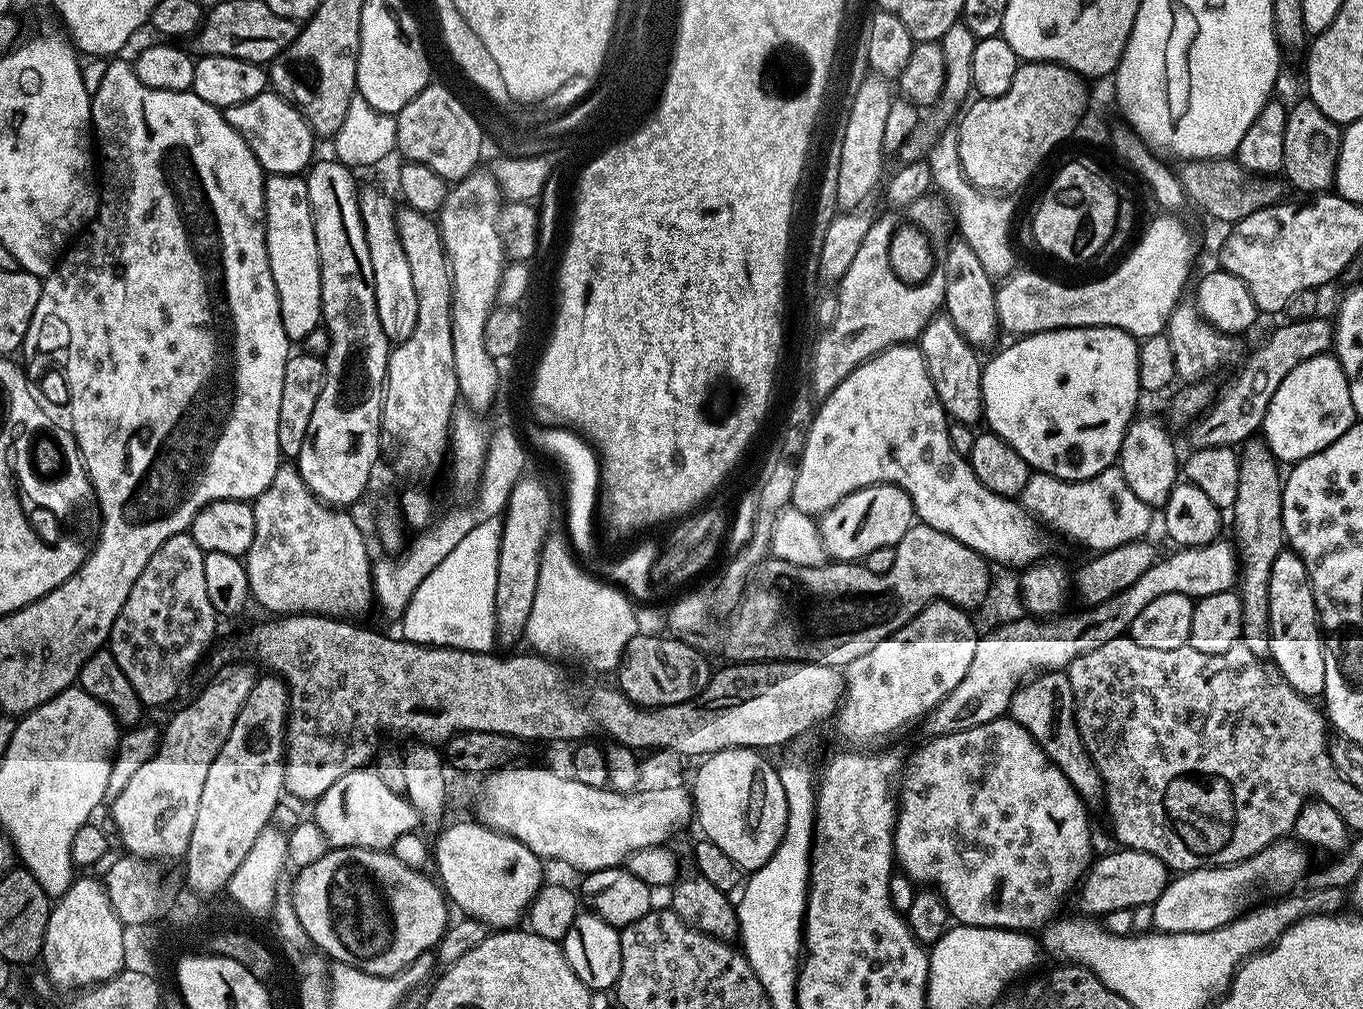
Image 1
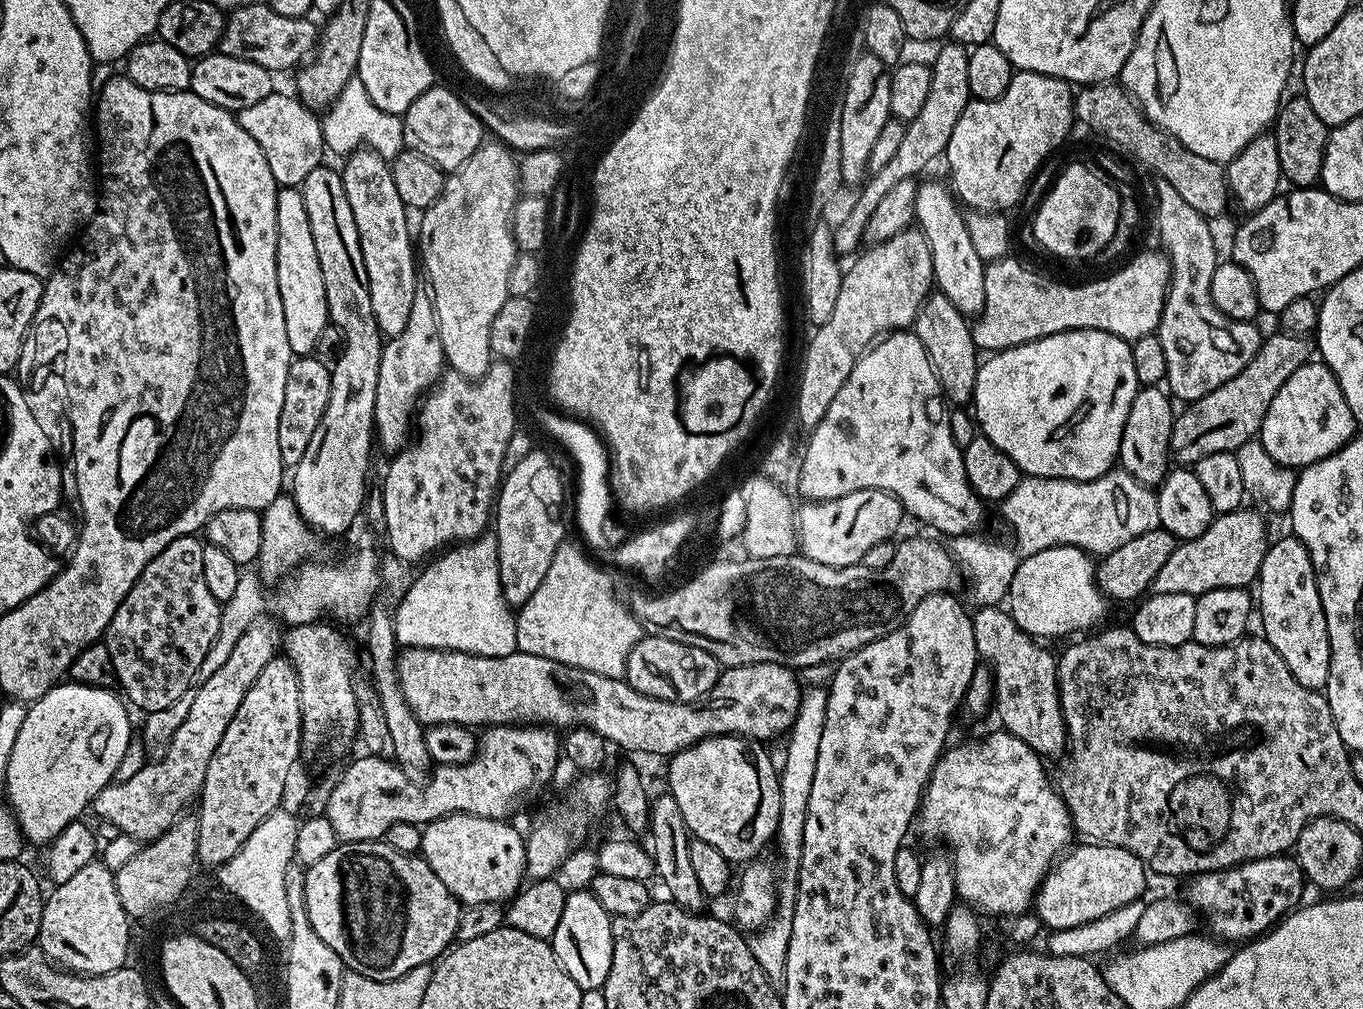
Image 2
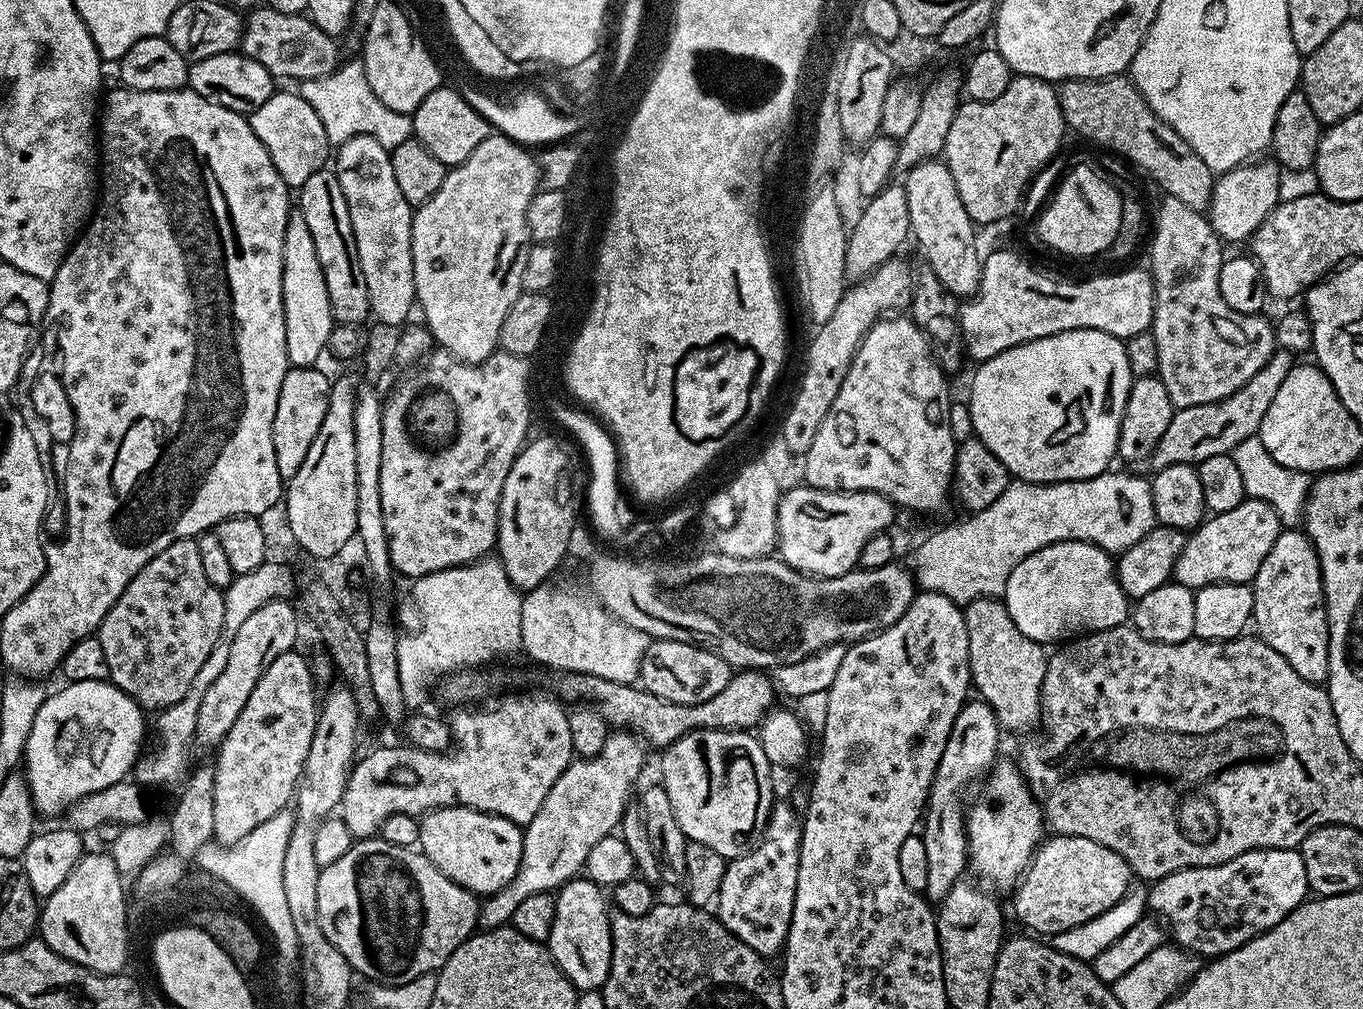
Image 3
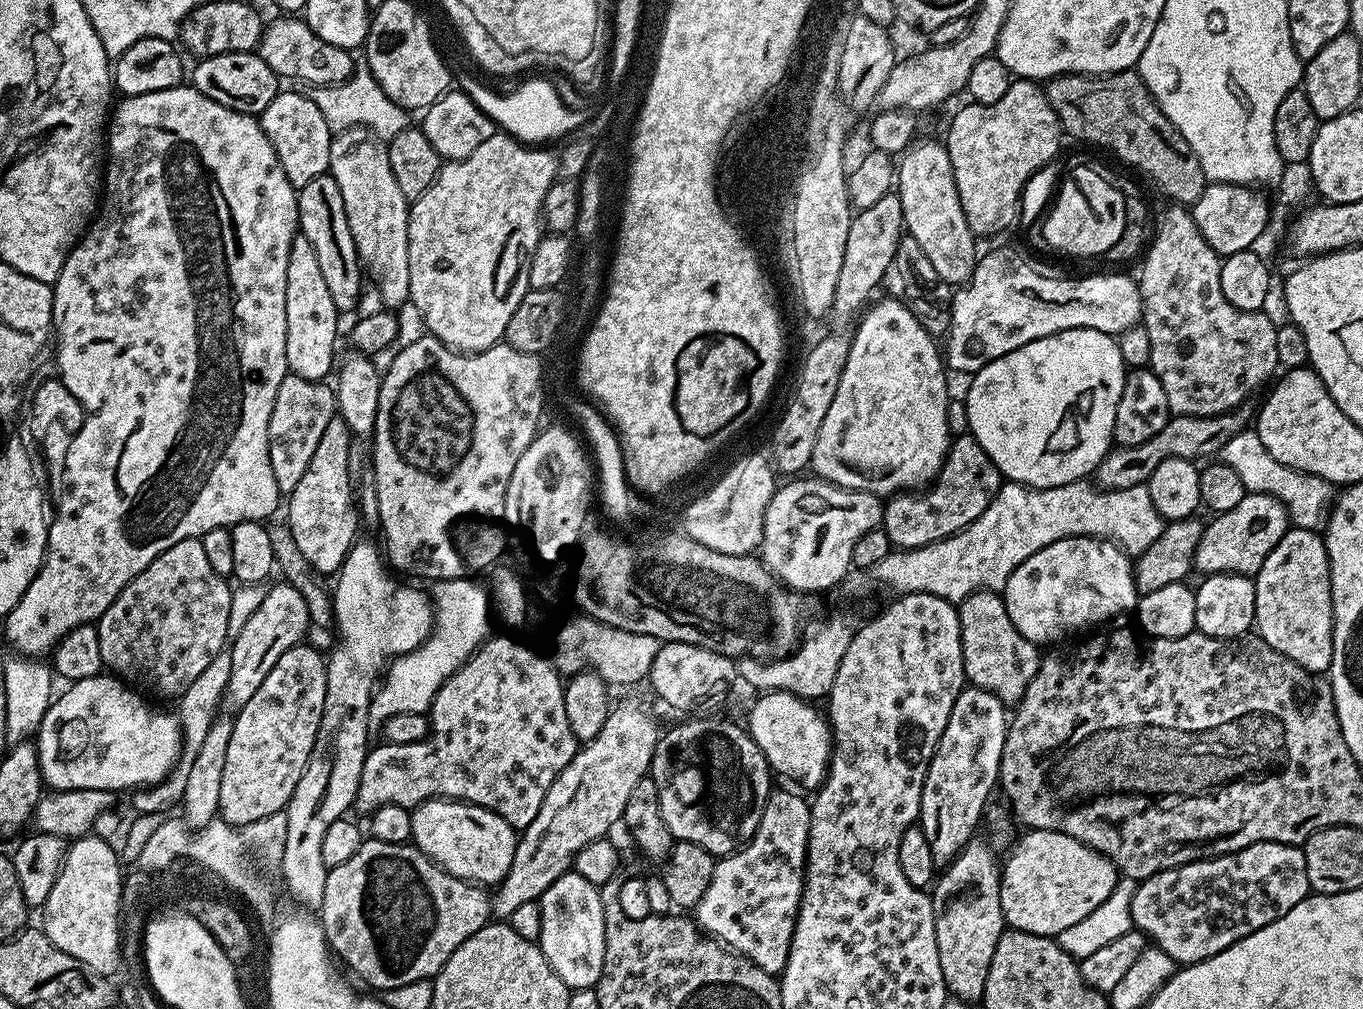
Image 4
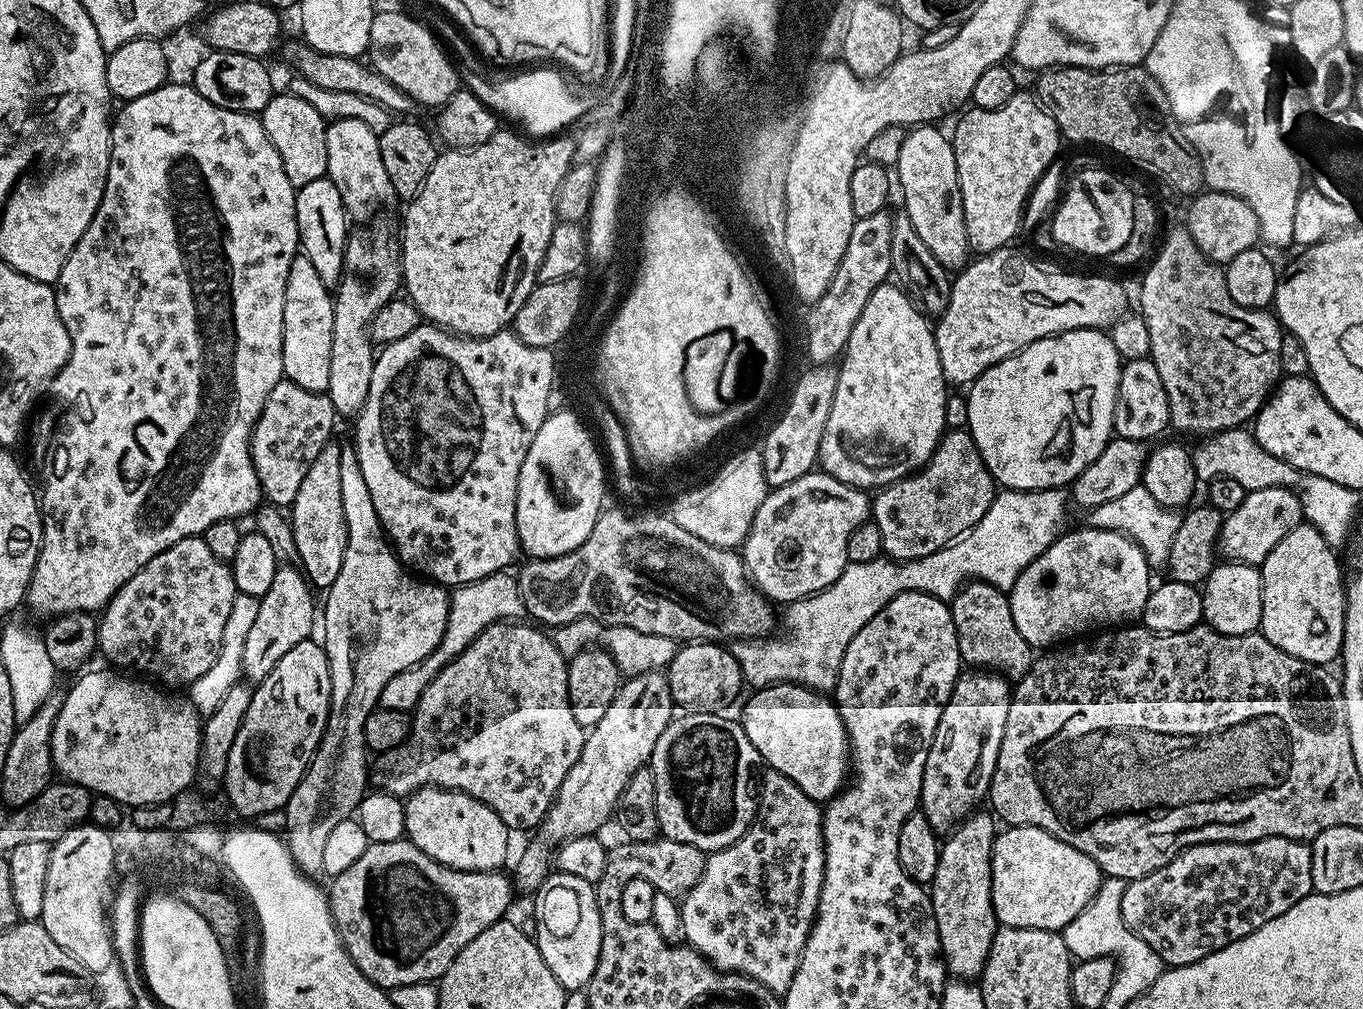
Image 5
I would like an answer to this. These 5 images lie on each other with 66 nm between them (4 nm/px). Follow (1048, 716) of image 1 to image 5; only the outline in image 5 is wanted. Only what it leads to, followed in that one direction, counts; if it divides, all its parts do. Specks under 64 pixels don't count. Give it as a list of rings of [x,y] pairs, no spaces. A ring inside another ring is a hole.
[[[977,580],[963,585],[950,602],[960,659],[976,670],[995,670],[1009,681],[1018,682],[1032,668],[1033,645],[1018,634],[1008,596],[1001,589]]]

